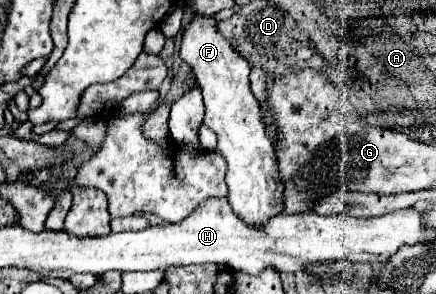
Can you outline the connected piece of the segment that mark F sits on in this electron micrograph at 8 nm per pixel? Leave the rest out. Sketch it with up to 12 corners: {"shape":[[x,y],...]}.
{"shape":[[191,17],[181,59],[227,161],[245,223],[281,213],[273,141],[249,63],[213,17]]}

